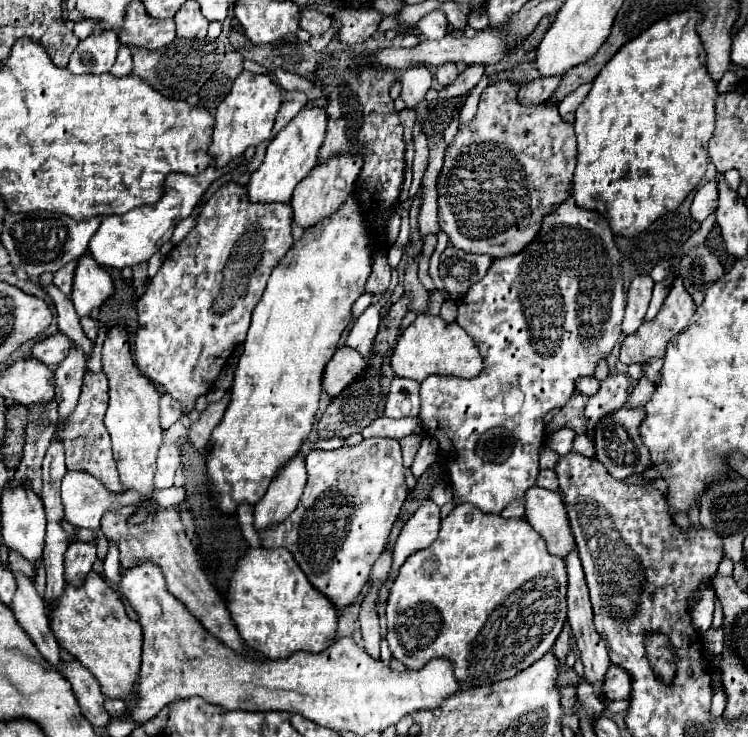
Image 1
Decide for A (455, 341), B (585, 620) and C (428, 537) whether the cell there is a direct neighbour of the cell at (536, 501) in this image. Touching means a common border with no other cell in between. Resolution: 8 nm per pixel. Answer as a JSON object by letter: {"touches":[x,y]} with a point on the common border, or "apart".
{"A":"apart","B":{"touches":[569,551]},"C":"apart"}

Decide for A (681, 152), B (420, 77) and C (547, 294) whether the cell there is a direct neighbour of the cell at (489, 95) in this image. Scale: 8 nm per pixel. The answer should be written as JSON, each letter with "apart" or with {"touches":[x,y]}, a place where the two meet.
{"A":{"touches":[576,156]},"B":"apart","C":{"touches":[537,232]}}

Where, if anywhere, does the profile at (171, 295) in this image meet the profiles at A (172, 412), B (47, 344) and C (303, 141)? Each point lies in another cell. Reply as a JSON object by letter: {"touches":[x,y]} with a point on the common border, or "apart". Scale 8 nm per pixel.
{"A":{"touches":[175,399]},"B":"apart","C":{"touches":[262,202]}}

